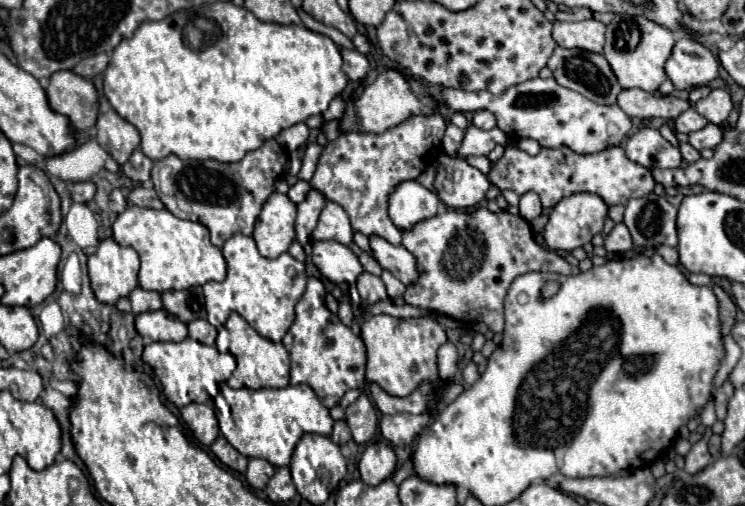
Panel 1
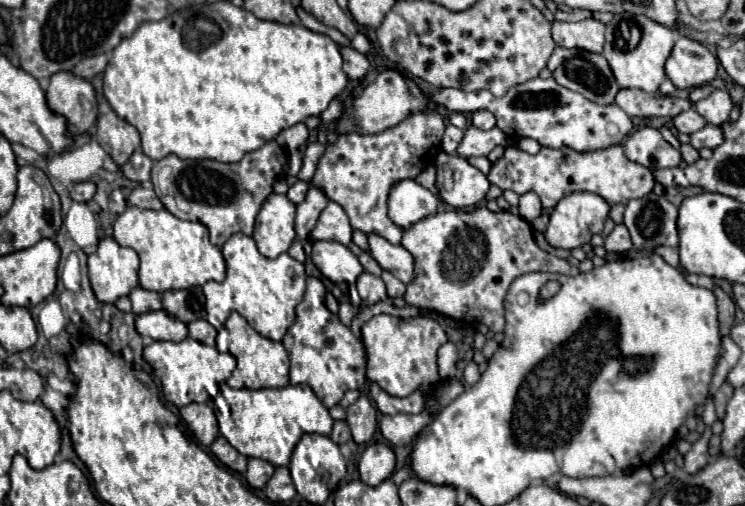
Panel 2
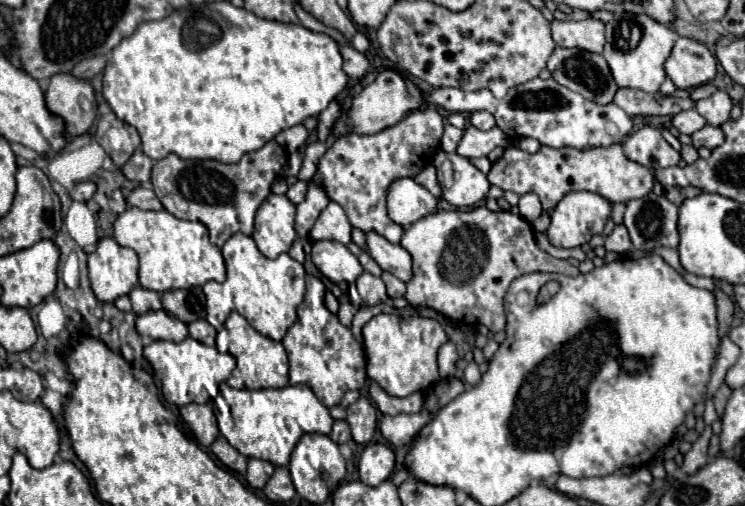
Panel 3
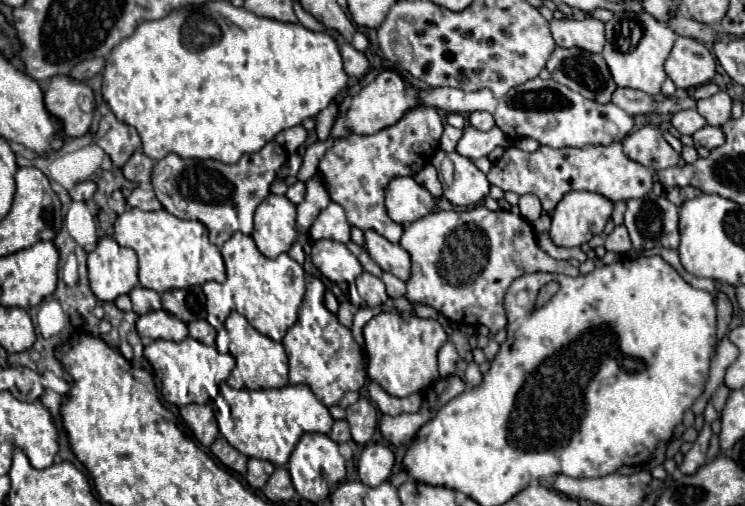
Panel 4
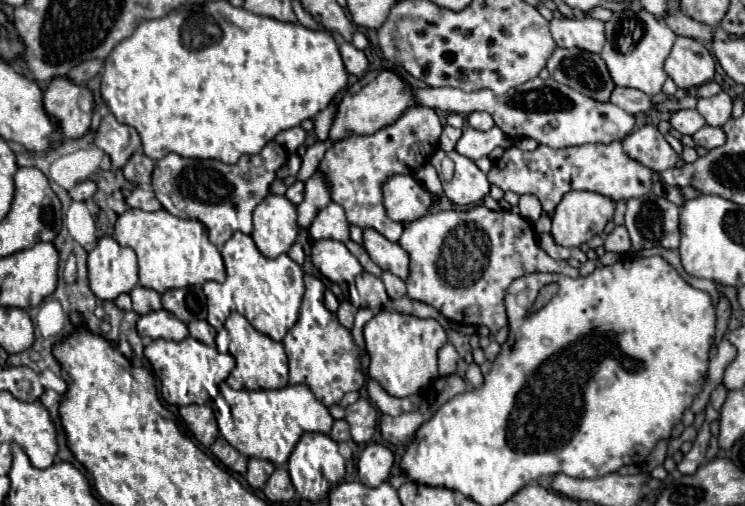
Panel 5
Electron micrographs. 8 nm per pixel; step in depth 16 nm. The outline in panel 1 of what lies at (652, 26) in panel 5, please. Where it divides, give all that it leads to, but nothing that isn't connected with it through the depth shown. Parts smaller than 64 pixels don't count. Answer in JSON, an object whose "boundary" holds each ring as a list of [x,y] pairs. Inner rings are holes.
{"boundary":[[[614,14],[614,20],[606,26],[604,58],[612,66],[622,88],[642,88],[646,92],[656,92],[666,80],[664,64],[672,54],[676,38],[678,36],[672,30],[648,20],[646,16]]]}

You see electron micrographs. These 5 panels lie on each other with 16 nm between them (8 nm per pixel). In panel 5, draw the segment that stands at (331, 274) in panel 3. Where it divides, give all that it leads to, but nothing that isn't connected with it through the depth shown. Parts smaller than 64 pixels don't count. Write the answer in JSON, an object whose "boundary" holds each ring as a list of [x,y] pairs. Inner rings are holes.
{"boundary":[[[318,240],[312,244],[312,264],[332,282],[354,282],[362,266],[350,250],[336,240]]]}

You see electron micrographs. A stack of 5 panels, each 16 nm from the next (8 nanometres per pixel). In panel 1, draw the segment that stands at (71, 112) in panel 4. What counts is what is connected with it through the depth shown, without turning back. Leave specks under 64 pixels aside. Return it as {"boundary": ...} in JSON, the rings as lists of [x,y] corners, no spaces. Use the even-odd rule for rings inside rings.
{"boundary":[[[56,72],[46,88],[52,110],[64,114],[72,122],[72,130],[86,130],[98,118],[98,94],[92,80],[76,76],[76,72]]]}

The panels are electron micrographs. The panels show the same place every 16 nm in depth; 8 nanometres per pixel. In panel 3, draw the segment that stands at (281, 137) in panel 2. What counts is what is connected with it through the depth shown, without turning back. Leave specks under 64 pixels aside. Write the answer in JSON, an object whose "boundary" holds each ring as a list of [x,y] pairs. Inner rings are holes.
{"boundary":[[[296,124],[292,128],[286,128],[282,130],[278,136],[276,136],[276,142],[280,146],[284,146],[288,152],[296,152],[308,138],[308,130],[304,128],[304,124]]]}

